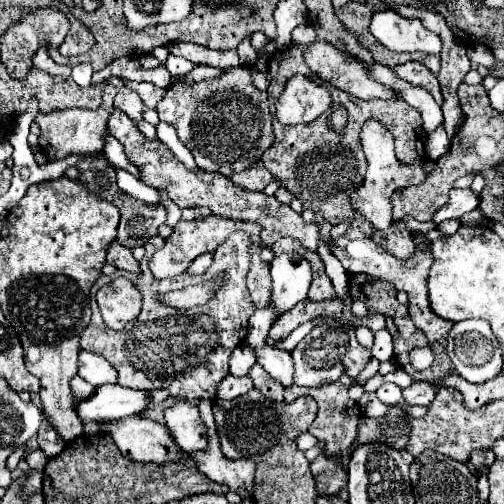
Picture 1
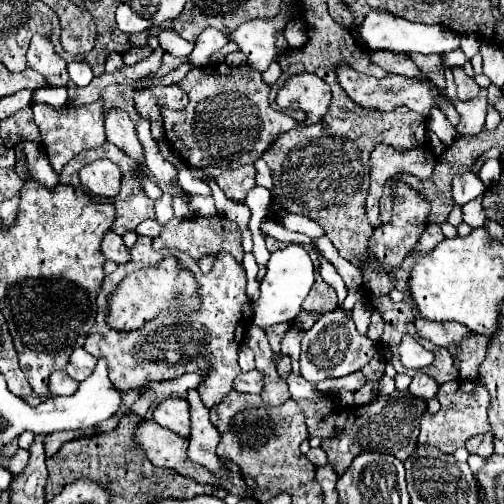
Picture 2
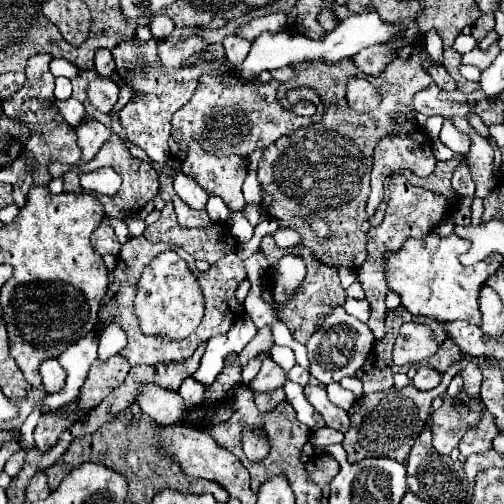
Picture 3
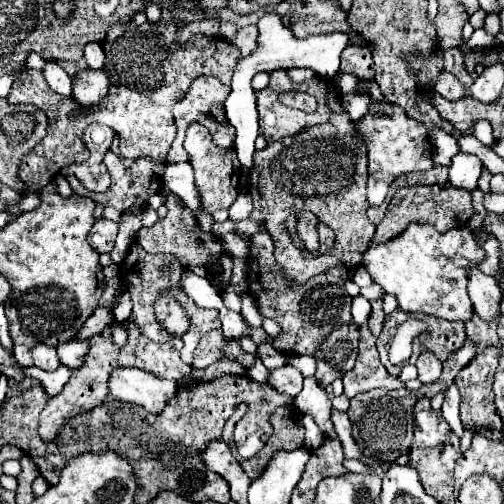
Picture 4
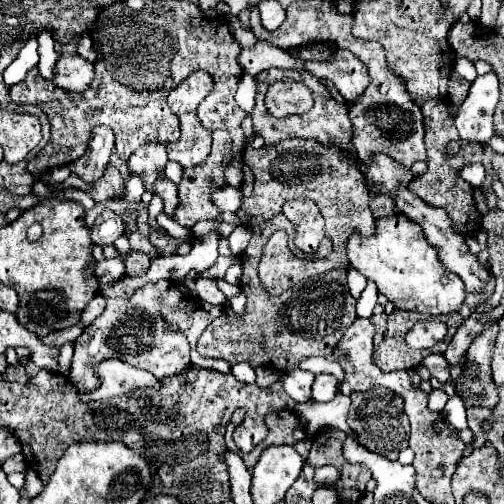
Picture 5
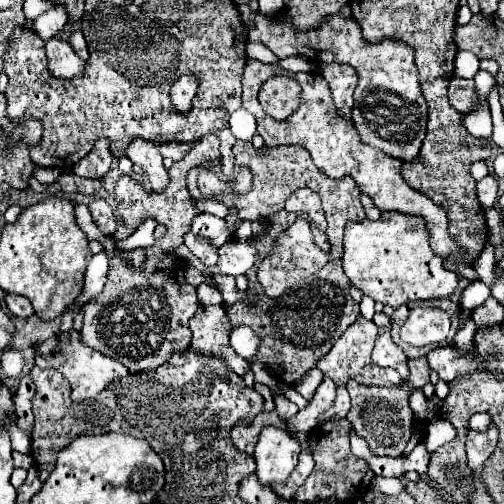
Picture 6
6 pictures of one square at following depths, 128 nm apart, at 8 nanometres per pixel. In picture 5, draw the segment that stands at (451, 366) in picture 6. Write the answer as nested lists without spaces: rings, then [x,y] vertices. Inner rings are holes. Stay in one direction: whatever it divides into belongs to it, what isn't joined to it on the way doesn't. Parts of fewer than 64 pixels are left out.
[[[428,354],[428,356],[422,358],[420,364],[426,366],[426,368],[430,368],[430,376],[432,378],[436,378],[440,382],[448,382],[448,378],[450,378],[450,366],[448,366],[444,354]]]

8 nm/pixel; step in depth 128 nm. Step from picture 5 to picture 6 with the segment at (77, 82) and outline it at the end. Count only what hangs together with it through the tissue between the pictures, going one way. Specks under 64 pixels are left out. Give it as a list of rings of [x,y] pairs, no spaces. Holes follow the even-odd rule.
[[[52,38],[46,42],[46,56],[48,56],[48,70],[56,78],[72,80],[84,74],[86,62],[72,50],[68,42]]]

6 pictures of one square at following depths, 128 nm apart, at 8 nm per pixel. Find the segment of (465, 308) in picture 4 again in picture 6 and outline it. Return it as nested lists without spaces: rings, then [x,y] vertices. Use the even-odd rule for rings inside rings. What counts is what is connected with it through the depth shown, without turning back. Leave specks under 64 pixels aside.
[[[384,212],[376,222],[348,222],[342,264],[346,276],[356,288],[392,308],[414,300],[450,298],[458,288],[458,276],[446,270],[442,260],[432,252],[424,220],[400,212]]]

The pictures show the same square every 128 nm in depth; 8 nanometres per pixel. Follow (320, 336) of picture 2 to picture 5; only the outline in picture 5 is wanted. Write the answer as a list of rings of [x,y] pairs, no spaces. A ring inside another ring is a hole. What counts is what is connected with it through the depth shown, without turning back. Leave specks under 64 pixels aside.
[[[318,374],[312,384],[312,398],[316,402],[330,402],[336,396],[336,378],[332,374]]]

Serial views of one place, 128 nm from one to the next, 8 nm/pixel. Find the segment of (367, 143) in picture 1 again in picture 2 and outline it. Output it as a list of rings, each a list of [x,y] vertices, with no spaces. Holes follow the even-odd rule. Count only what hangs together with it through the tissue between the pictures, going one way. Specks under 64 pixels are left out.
[[[383,143],[375,146],[370,154],[370,188],[366,198],[366,216],[374,228],[382,226],[378,216],[378,200],[382,196],[382,188],[388,182],[388,178],[400,176],[400,174],[412,174],[416,178],[430,178],[436,164],[436,156],[428,146],[422,146],[418,150],[406,150],[398,152]]]

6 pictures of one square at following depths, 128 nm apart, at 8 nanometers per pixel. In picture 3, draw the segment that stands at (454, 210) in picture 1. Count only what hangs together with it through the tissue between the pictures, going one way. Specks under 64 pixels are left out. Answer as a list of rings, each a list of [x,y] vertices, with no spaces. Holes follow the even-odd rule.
[[[462,162],[462,164],[458,166],[458,170],[454,172],[454,176],[452,176],[452,186],[454,186],[454,190],[456,190],[458,196],[474,196],[476,186],[474,186],[474,182],[472,182],[472,178],[470,178],[470,172],[468,172],[466,162]]]

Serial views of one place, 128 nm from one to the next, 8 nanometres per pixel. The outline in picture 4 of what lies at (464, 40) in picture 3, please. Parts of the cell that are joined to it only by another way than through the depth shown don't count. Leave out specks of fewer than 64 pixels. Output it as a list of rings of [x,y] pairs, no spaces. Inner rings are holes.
[[[480,28],[480,30],[474,30],[474,34],[470,36],[470,40],[466,44],[472,50],[486,50],[486,48],[492,48],[494,46],[494,38],[488,36],[484,28]]]

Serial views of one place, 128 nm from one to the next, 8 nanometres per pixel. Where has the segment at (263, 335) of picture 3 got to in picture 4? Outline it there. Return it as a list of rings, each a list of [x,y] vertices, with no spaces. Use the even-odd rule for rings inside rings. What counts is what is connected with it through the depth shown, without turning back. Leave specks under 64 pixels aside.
[[[224,358],[224,360],[216,360],[206,370],[192,370],[192,376],[200,382],[200,380],[214,380],[214,378],[220,378],[220,376],[226,376],[226,374],[240,376],[242,372],[244,372],[244,366],[238,360]]]

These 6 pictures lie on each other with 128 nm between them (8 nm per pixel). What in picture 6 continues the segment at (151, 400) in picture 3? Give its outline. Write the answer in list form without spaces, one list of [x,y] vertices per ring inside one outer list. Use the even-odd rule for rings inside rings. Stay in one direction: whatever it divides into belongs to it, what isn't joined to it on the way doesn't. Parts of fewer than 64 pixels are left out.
[[[72,330],[72,336],[70,340],[68,338],[62,338],[60,334],[58,336],[52,336],[48,338],[46,342],[42,342],[36,350],[36,358],[34,358],[34,364],[38,368],[54,368],[58,372],[62,372],[62,376],[70,382],[72,386],[72,400],[74,402],[82,402],[82,400],[88,400],[88,398],[94,398],[96,394],[100,394],[104,388],[108,388],[116,378],[124,378],[130,374],[128,368],[124,368],[118,360],[114,358],[108,358],[88,346],[84,346],[80,340],[78,340],[78,332]]]

